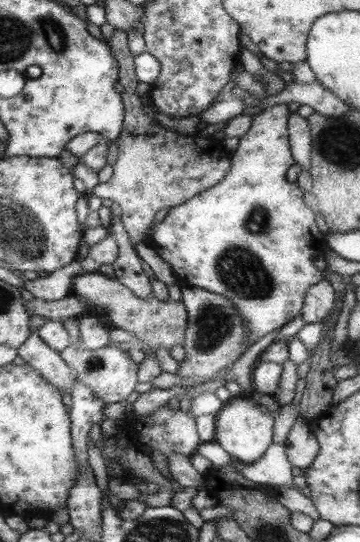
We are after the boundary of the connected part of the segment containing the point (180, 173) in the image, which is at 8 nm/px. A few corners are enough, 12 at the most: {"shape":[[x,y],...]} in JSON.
{"shape":[[125,31],[108,39],[124,83],[124,130],[105,183],[129,242],[153,216],[224,178],[222,139],[141,109]]}

